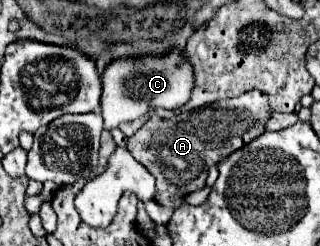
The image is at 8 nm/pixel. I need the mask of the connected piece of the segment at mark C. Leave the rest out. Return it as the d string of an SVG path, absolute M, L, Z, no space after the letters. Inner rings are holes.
M170 52L166 56L146 56L140 60L116 60L106 66L102 74L102 118L104 128L112 130L118 128L120 122L132 122L140 116L148 116L154 108L166 108L174 110L188 102L192 86L194 86L194 74L192 66L184 62L182 52Z

